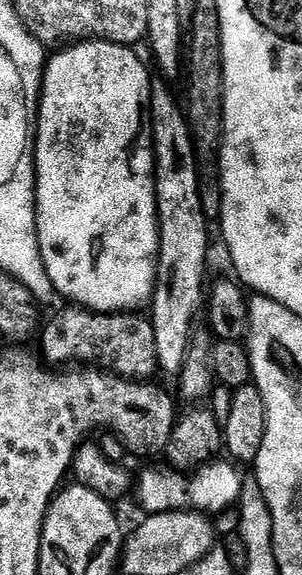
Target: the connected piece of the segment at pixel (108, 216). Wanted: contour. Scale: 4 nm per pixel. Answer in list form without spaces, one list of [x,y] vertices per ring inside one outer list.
[[[84,40],[82,42],[72,43],[70,46],[63,46],[58,49],[55,57],[46,61],[43,75],[41,77],[41,95],[39,97],[37,109],[37,123],[33,128],[33,149],[35,157],[35,232],[39,236],[39,253],[43,259],[43,264],[47,268],[47,276],[53,282],[55,292],[63,295],[64,301],[72,305],[80,306],[93,312],[121,312],[124,314],[135,312],[137,308],[143,307],[150,301],[154,293],[155,265],[159,250],[159,230],[158,230],[158,208],[156,206],[155,194],[155,154],[153,152],[153,134],[151,132],[151,98],[153,87],[151,88],[151,76],[147,73],[147,68],[143,65],[141,57],[135,53],[128,45],[111,44],[107,40]]]

